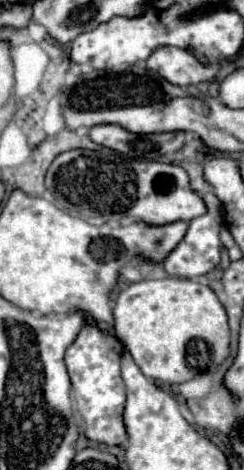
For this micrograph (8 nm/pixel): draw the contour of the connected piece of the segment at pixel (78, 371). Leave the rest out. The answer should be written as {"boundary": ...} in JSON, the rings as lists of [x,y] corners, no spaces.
{"boundary":[[[84,325],[74,345],[66,351],[66,365],[70,373],[70,381],[74,393],[78,393],[78,409],[82,411],[82,419],[86,423],[86,437],[90,441],[106,443],[106,445],[124,445],[128,441],[126,425],[124,425],[124,403],[126,403],[126,387],[120,377],[120,355],[122,343],[92,325]]]}

